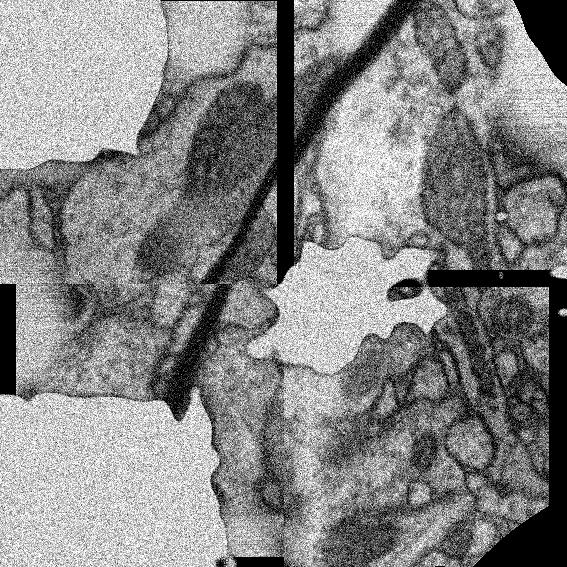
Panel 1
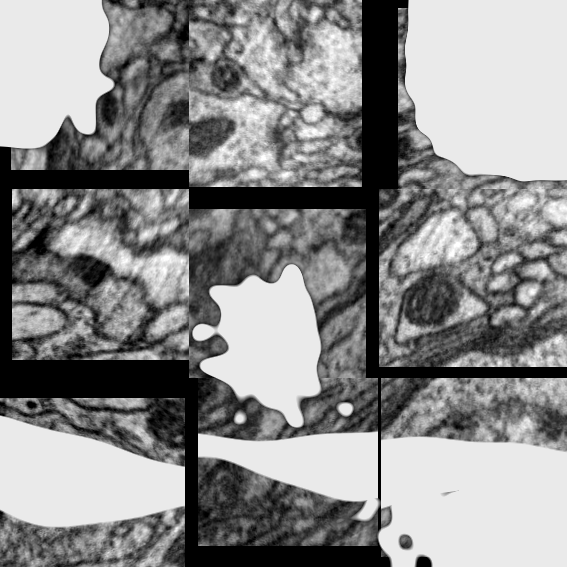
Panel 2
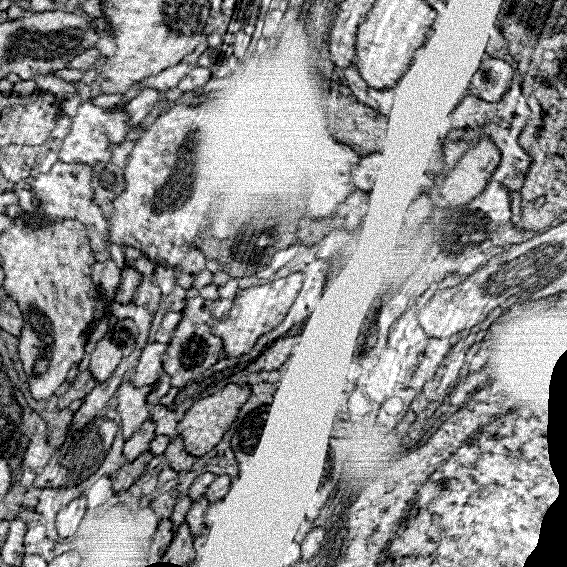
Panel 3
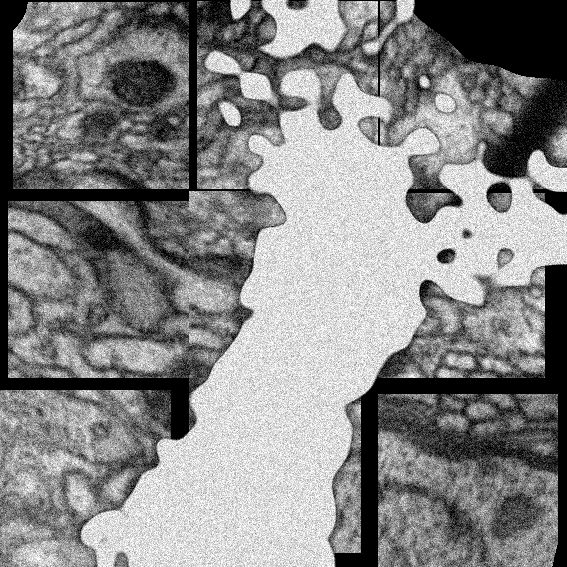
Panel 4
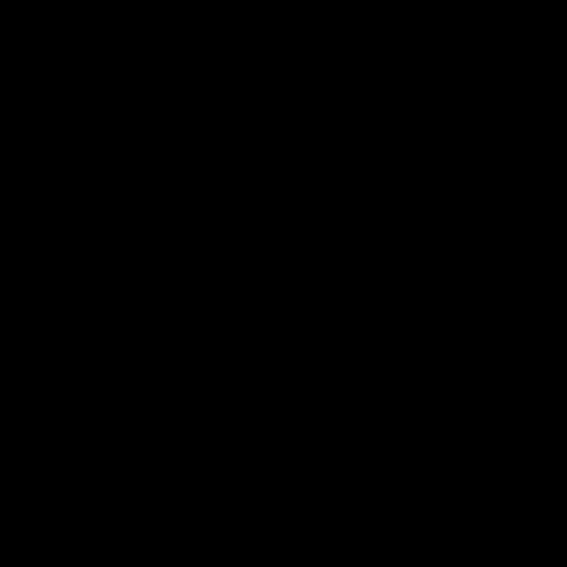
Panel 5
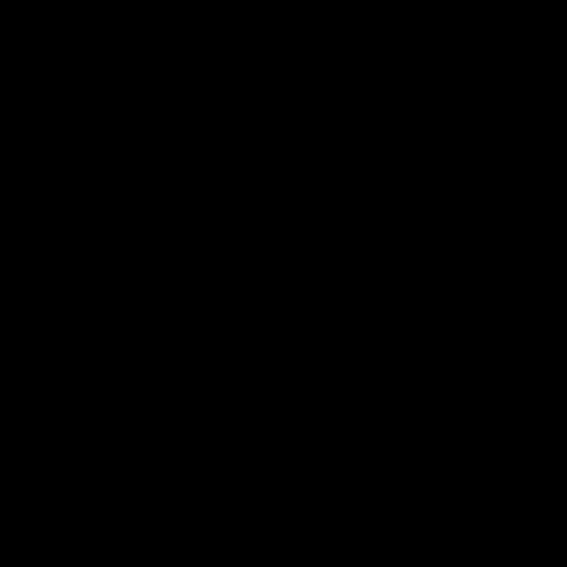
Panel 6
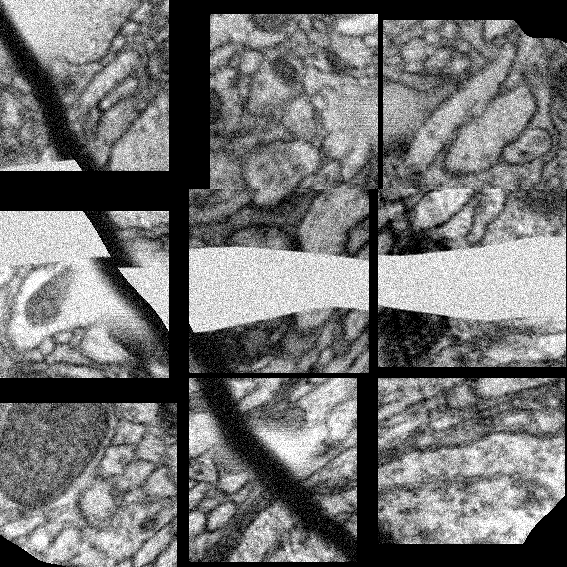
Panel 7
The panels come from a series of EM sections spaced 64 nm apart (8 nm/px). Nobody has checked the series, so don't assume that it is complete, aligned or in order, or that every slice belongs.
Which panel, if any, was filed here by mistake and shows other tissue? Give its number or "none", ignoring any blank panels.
1

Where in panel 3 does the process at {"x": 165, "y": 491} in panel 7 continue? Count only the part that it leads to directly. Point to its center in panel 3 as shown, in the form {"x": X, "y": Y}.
{"x": 173, "y": 452}

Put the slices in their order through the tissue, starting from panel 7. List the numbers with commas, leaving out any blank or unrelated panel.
7, 4, 3, 2

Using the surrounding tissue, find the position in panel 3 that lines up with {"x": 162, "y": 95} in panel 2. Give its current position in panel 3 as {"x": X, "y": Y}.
{"x": 189, "y": 109}

